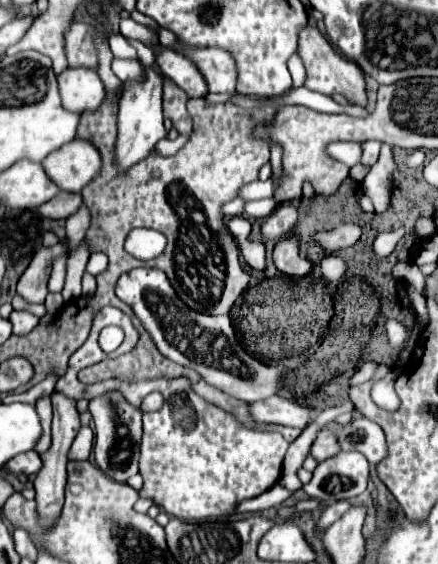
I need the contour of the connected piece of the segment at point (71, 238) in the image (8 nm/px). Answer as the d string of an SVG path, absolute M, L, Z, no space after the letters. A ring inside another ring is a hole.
M85 204L66 220L65 231L68 239L69 253L76 250L90 227L91 217Z

